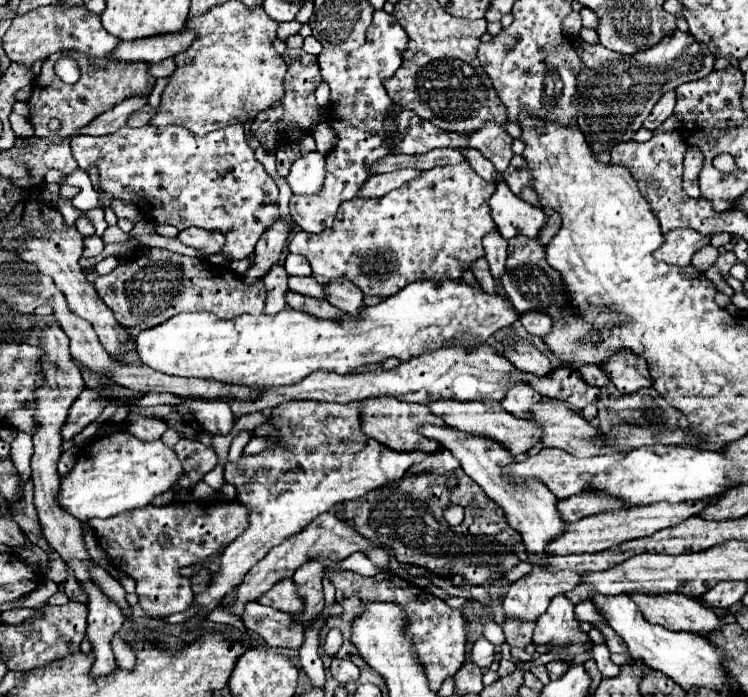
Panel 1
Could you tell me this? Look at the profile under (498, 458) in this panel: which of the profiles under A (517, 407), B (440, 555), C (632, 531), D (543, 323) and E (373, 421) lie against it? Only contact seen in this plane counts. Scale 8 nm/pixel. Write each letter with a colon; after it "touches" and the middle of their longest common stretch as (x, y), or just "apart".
A: apart
B: touches (494, 501)
C: touches (555, 538)
D: apart
E: touches (428, 436)

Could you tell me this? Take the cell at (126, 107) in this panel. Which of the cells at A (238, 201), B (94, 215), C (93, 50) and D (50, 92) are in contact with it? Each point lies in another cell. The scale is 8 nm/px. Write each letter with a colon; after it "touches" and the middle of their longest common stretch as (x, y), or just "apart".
A: touches (103, 134)
B: apart
C: apart
D: touches (112, 108)

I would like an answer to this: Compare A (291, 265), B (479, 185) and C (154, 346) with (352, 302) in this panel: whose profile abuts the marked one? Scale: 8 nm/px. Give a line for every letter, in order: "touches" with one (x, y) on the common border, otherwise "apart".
A: apart
B: touches (351, 282)
C: touches (358, 316)

